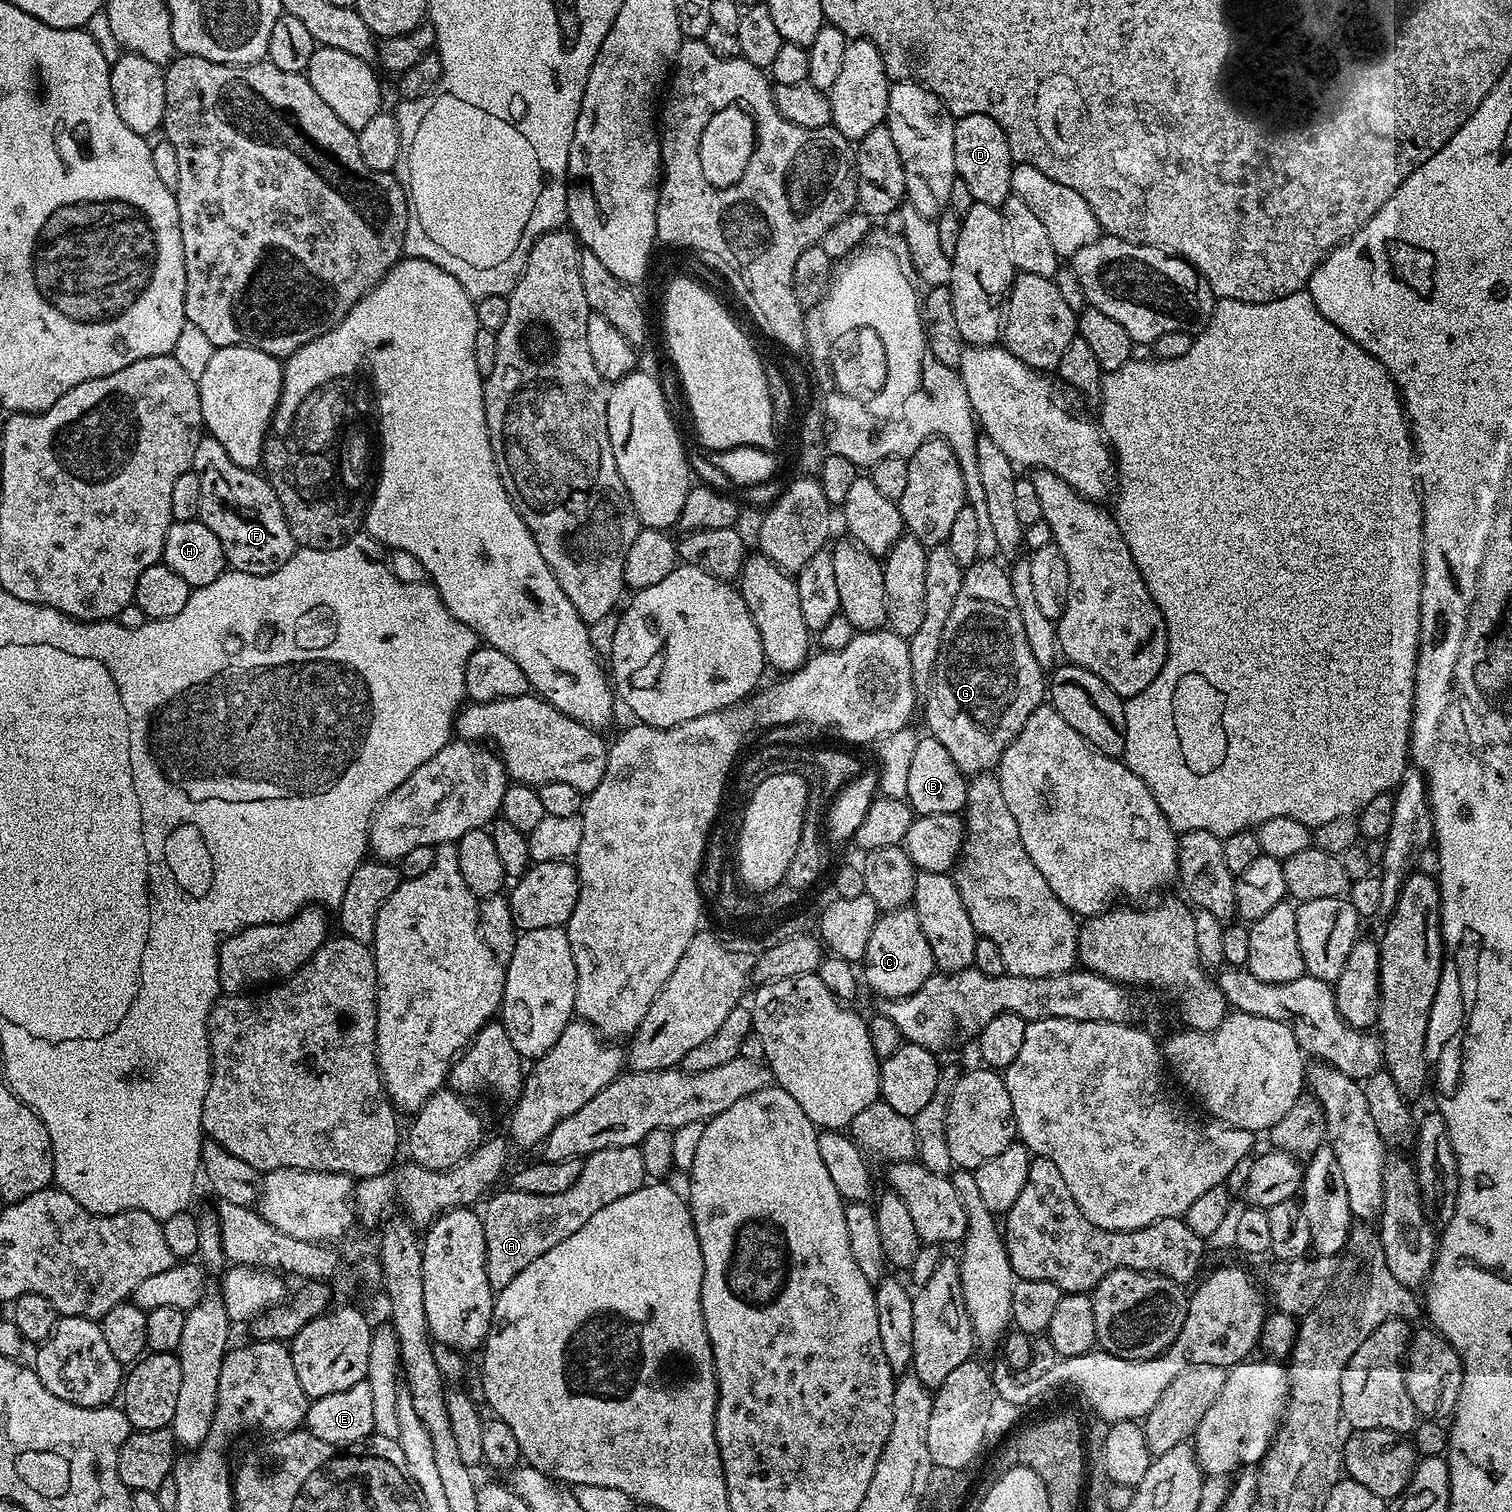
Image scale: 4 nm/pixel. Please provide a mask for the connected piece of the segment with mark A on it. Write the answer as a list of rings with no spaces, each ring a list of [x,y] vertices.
[[[622,1146],[598,1150],[594,1155],[587,1157],[582,1166],[582,1174],[578,1174],[578,1182],[574,1182],[570,1190],[562,1190],[562,1194],[543,1196],[543,1194],[507,1190],[508,1192],[497,1191],[489,1195],[482,1208],[482,1219],[486,1234],[486,1278],[492,1289],[499,1290],[514,1282],[514,1278],[518,1278],[518,1274],[522,1274],[522,1270],[526,1270],[530,1262],[534,1262],[534,1258],[542,1258],[542,1254],[546,1254],[550,1246],[558,1246],[562,1238],[570,1238],[570,1234],[582,1230],[582,1226],[586,1226],[587,1220],[592,1215],[598,1214],[602,1206],[610,1206],[610,1202],[618,1202],[618,1198],[626,1198],[626,1194],[634,1194],[634,1190],[641,1188],[645,1180],[639,1147]]]

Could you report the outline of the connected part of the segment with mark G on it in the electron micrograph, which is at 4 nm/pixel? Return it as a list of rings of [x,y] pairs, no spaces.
[[[981,558],[964,569],[962,590],[958,590],[958,598],[954,598],[954,610],[950,610],[950,622],[946,622],[946,630],[942,630],[942,642],[938,650],[936,669],[932,671],[932,682],[926,692],[928,697],[925,700],[923,697],[922,700],[922,706],[924,702],[924,720],[928,723],[927,735],[933,736],[935,740],[942,742],[942,746],[946,746],[946,750],[950,750],[950,758],[954,758],[954,762],[958,762],[958,770],[962,770],[969,778],[977,774],[991,773],[999,765],[1006,746],[1010,746],[1010,742],[1014,742],[1018,730],[1022,730],[1022,726],[1026,726],[1026,718],[1030,718],[1030,714],[1034,714],[1034,710],[1041,707],[1046,700],[1045,669],[1040,668],[1038,662],[1034,662],[1034,653],[1026,643],[1026,630],[1022,630],[1022,614],[1018,614],[1014,602],[1014,590],[1010,590],[1010,578],[1005,565],[995,564],[996,562],[992,558]]]

